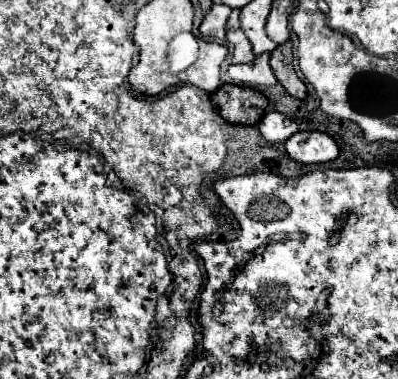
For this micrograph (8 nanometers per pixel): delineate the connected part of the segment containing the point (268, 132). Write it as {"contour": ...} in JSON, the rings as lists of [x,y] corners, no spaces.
{"contour":[[[274,111],[274,113],[266,113],[262,117],[262,121],[258,123],[258,129],[266,141],[284,143],[298,131],[298,125],[294,121],[290,121],[286,115]]]}

